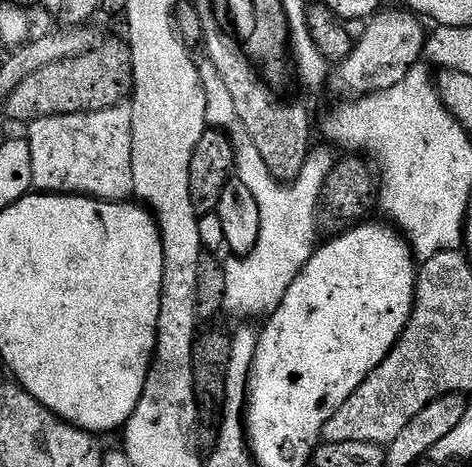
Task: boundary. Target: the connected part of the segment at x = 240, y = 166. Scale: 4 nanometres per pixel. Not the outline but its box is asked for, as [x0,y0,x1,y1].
[196,56,336,320]

